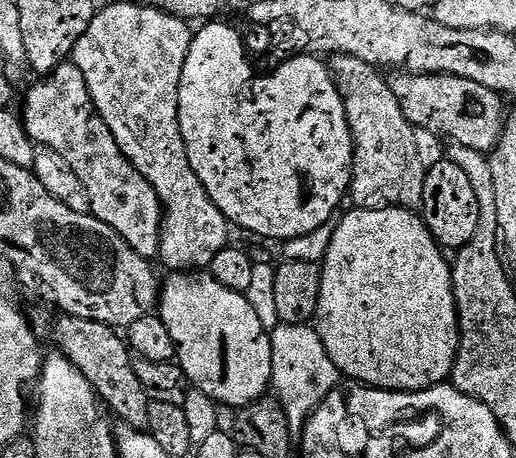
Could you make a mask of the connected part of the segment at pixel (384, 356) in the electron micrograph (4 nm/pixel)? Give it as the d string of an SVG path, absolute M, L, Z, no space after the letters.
M384 206L382 210L360 210L350 208L343 213L340 224L332 236L332 244L328 244L328 252L322 257L322 279L320 280L320 300L318 311L314 313L313 325L318 331L324 348L328 348L328 356L332 356L332 364L336 364L339 375L348 377L355 383L364 386L374 386L377 390L427 390L433 386L441 386L454 373L454 361L458 355L458 309L452 276L454 275L451 263L448 261L443 247L432 236L426 226L426 219L421 213L413 209L400 206Z

